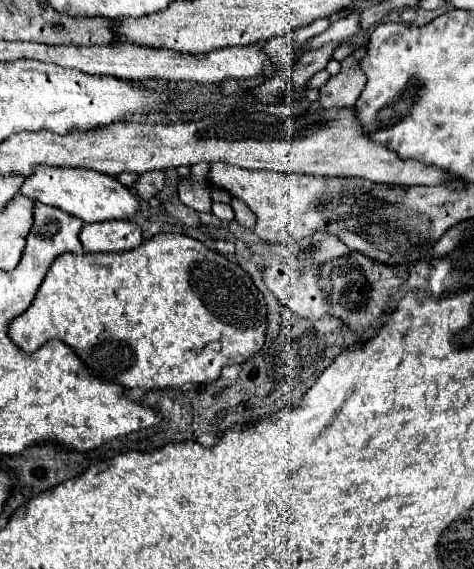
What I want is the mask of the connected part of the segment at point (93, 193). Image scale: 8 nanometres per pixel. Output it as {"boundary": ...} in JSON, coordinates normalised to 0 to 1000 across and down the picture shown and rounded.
{"boundary":[[[82,290],[70,297],[61,311],[53,311],[40,336],[53,346],[65,346],[70,353],[133,367],[137,374],[158,378],[179,392],[209,392],[209,388],[230,388],[230,385],[276,385],[293,371],[289,346],[264,325],[196,297]]]}

